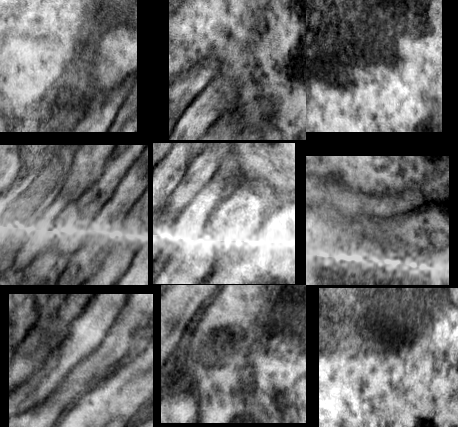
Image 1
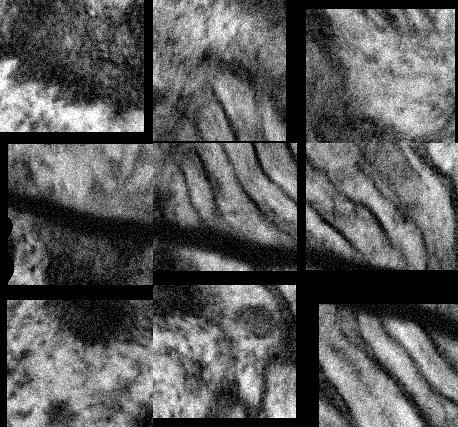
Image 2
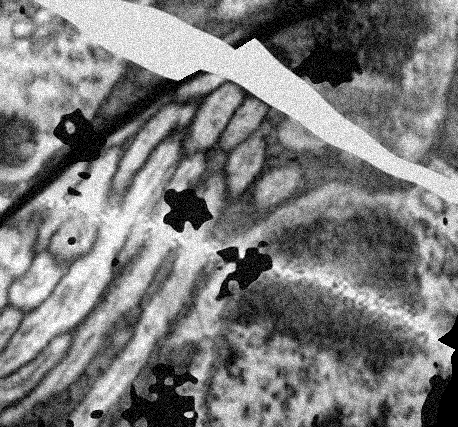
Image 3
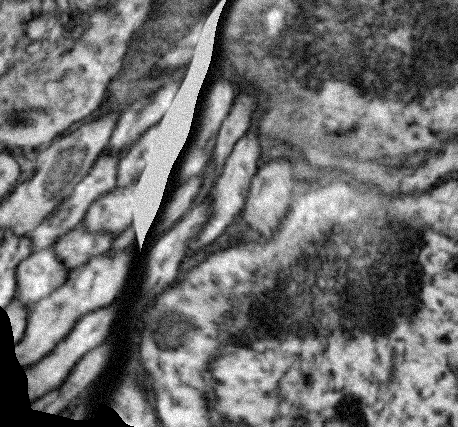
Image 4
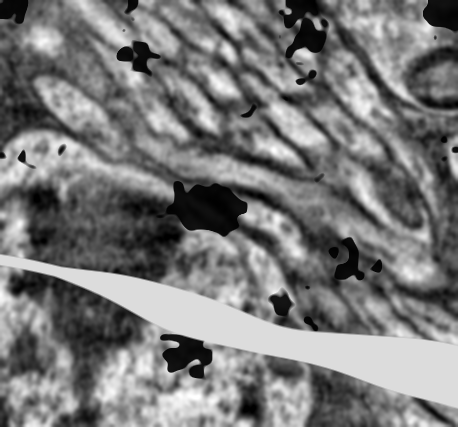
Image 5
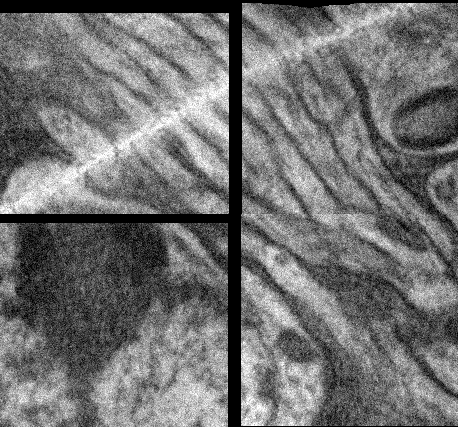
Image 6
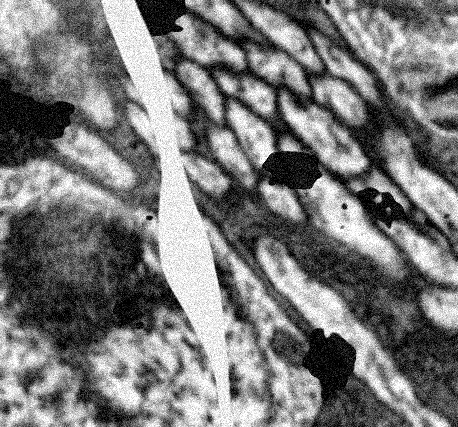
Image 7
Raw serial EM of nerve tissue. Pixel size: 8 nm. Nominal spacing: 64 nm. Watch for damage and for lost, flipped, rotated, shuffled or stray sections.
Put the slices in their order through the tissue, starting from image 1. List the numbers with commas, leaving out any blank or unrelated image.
1, 2, 4, 3, 7, 6, 5

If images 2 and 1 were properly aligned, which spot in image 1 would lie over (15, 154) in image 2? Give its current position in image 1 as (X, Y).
(413, 162)

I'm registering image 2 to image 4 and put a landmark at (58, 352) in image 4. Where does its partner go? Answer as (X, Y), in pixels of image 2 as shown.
(432, 346)

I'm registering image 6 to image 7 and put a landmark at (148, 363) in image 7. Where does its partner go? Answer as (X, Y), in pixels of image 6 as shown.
(143, 380)

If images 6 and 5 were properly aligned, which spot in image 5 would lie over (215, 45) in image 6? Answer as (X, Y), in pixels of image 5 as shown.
(225, 22)

